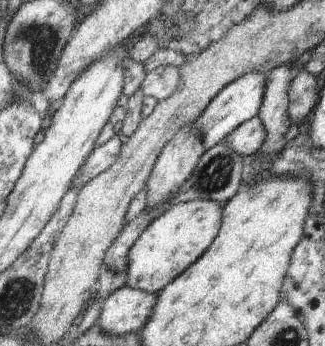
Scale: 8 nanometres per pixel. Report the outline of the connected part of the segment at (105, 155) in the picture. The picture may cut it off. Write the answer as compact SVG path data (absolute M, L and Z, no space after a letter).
M114 135L107 141L104 141L103 145L94 147L91 150L82 166L77 170L77 177L72 179L72 183L82 186L89 179L93 179L99 173L103 173L117 161L119 153L121 153L121 142L119 141L119 135Z

